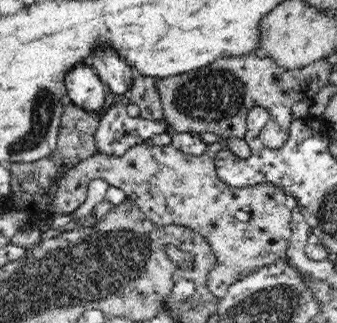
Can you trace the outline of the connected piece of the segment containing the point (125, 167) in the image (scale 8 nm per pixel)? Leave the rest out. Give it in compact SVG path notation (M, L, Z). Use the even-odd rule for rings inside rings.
M223 138L219 142L207 144L206 150L200 154L188 154L170 145L156 146L145 141L129 148L122 156L112 156L96 153L84 159L70 170L66 171L53 191L49 208L52 216L69 214L78 208L86 198L86 190L90 180L102 178L109 186L115 186L125 192L128 199L140 207L140 210L158 226L179 225L190 228L202 235L212 247L215 254L214 266L207 276L209 292L221 299L228 288L250 276L262 266L272 266L276 260L284 258L291 237L290 207L286 192L276 184L262 183L254 186L233 187L226 184L216 175L214 158L221 150L229 150L240 158L249 158L251 148L242 138Z

